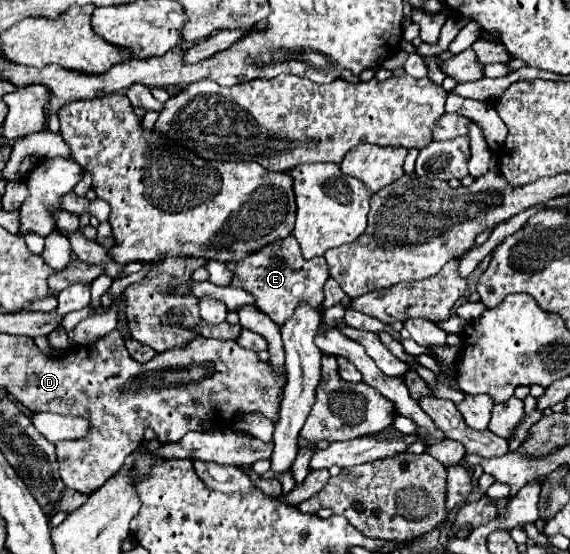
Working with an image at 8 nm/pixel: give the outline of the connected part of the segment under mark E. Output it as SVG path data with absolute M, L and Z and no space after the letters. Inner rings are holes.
M293 235L285 237L283 241L275 241L275 245L267 245L267 249L261 249L259 253L251 253L251 257L247 257L245 261L227 263L227 269L235 273L231 285L249 291L257 299L259 311L267 313L277 325L283 325L287 317L291 317L299 301L307 301L315 309L323 305L323 285L329 279L327 261L323 261L323 257L309 261L303 259L299 243Z

